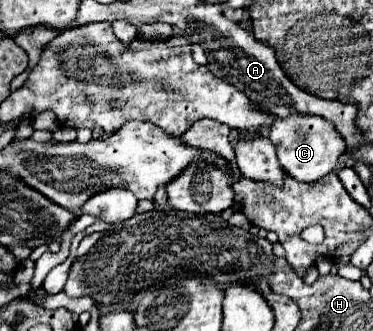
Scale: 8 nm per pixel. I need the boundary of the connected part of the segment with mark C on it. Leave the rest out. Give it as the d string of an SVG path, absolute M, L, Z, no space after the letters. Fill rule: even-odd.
M292 114L290 118L278 118L274 128L268 130L268 138L276 146L282 170L300 182L316 182L334 172L342 152L346 150L344 138L334 130L330 122L318 116Z

